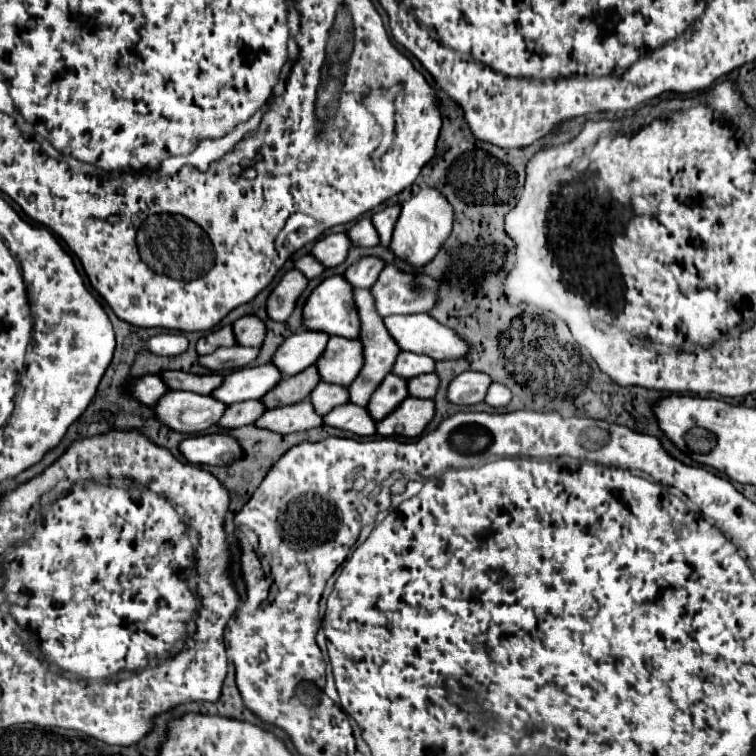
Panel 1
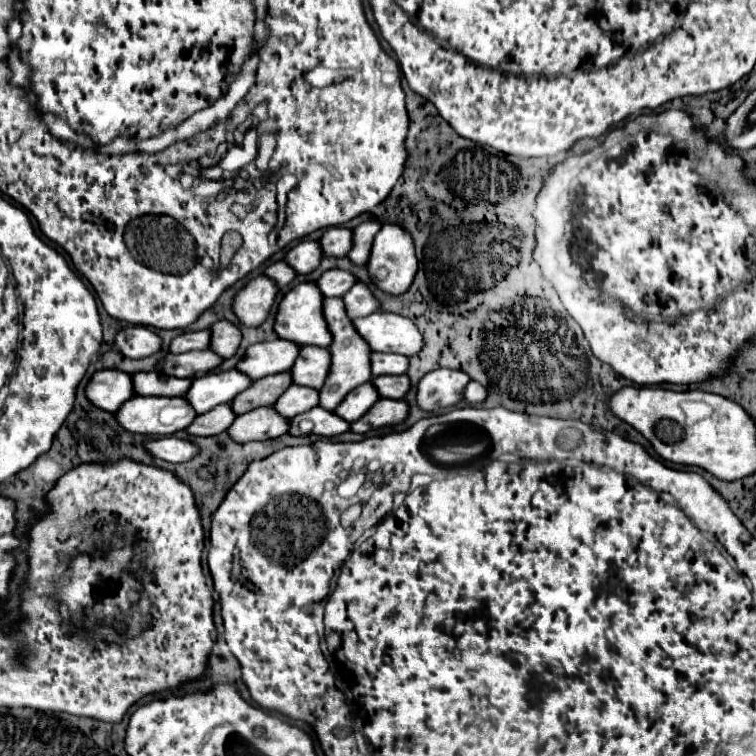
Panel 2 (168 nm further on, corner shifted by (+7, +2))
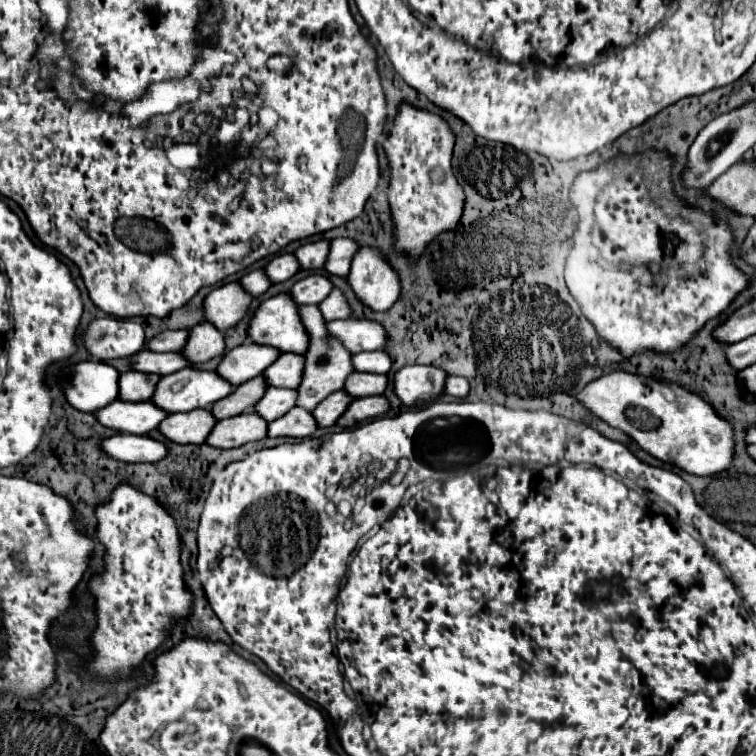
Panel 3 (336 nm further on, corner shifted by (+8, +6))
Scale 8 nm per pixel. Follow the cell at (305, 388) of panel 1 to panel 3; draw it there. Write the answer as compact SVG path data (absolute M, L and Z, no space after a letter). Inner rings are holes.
M258 375L252 381L246 381L244 385L238 385L236 391L232 391L228 397L214 403L212 413L214 413L216 419L226 419L226 417L240 415L240 413L252 409L264 397L266 389L268 389L266 379L262 375Z

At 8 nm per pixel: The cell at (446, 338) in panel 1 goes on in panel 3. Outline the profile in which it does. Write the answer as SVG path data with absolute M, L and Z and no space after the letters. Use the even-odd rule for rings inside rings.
M340 319L328 323L330 335L338 337L342 345L352 353L362 351L380 351L384 349L384 343L388 343L388 333L384 331L382 323L370 321L370 319Z

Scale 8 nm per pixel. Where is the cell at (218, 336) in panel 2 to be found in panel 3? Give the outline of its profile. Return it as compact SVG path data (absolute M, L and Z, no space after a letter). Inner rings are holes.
M202 321L190 329L188 343L182 349L182 353L188 357L190 363L210 361L218 355L224 355L224 351L226 351L224 333L216 327L212 327L212 323L208 323L208 321Z

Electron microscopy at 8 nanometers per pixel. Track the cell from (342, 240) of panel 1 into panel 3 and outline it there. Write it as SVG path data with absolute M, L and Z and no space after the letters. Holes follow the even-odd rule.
M282 253L276 255L268 265L266 265L266 273L274 283L282 283L286 279L290 279L296 271L300 269L300 263L296 259L294 253Z

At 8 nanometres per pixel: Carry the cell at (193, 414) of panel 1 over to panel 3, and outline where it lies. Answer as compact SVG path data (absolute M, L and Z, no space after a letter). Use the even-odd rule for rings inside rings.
M116 399L108 407L96 411L94 415L104 427L132 435L148 435L160 425L160 421L168 417L168 411L162 411L152 401L132 403Z

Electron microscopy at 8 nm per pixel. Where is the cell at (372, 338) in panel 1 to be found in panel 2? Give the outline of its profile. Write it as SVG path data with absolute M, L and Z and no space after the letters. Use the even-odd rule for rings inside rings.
M341 297L323 301L323 317L327 321L329 333L333 335L333 343L329 345L329 353L331 353L329 375L323 383L323 387L319 389L319 407L333 411L337 407L337 403L341 403L341 399L345 399L345 395L349 391L353 391L355 387L359 387L361 383L371 379L371 371L369 371L371 349L365 347L361 337L357 337L357 333L353 331L351 319L345 319L345 307L341 307Z

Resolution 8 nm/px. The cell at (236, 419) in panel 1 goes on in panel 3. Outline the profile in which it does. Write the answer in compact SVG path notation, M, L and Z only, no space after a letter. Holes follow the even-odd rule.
M194 409L188 413L170 413L160 423L160 431L174 443L204 443L216 425L216 417L210 409Z

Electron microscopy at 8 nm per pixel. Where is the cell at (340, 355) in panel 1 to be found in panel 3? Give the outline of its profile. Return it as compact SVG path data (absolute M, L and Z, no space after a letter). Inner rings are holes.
M282 353L278 361L264 371L268 385L286 389L296 389L300 385L300 375L304 375L304 357L292 353Z

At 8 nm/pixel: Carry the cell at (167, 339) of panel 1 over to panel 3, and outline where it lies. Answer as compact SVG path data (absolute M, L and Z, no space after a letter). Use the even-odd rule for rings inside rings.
M104 317L90 323L84 341L92 357L100 361L132 357L144 347L144 327L130 319Z

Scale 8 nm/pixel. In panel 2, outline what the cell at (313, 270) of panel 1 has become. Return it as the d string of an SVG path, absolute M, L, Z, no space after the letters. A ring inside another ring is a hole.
M277 261L277 263L269 265L263 275L265 275L265 277L269 275L269 279L271 279L273 283L277 283L277 287L285 287L285 285L289 285L289 283L295 279L297 273L295 273L287 263Z

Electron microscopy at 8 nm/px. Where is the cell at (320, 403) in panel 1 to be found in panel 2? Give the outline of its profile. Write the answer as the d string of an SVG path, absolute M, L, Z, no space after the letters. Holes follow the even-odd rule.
M293 385L277 399L273 409L277 409L277 413L283 415L285 419L293 419L295 415L309 411L315 405L317 405L317 391L315 389Z

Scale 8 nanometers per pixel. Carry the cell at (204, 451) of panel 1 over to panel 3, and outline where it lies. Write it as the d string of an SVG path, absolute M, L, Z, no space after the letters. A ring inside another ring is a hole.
M114 435L102 447L110 457L126 463L156 463L168 455L166 443L144 435Z

